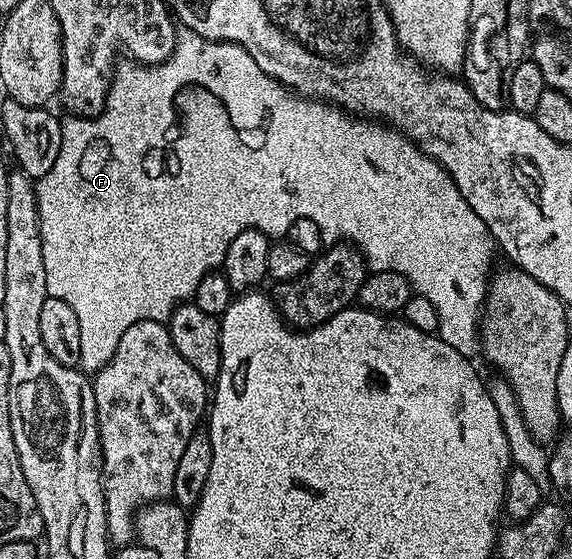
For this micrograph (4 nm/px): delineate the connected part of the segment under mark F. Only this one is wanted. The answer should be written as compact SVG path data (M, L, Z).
M188 30L178 35L175 50L160 64L125 63L129 64L116 65L105 99L105 108L98 116L82 118L70 115L69 121L62 123L62 145L59 147L55 166L36 181L47 290L50 296L63 298L63 302L67 302L71 310L75 310L75 318L79 318L80 367L86 373L96 374L103 365L111 362L119 346L119 338L123 338L127 326L135 326L135 322L140 320L168 321L169 315L178 304L192 301L204 276L218 271L225 263L227 246L231 246L231 238L235 238L235 234L243 234L243 230L254 228L270 238L277 238L283 232L281 220L292 222L299 218L311 218L311 222L319 226L321 239L326 245L348 242L358 248L372 271L403 274L416 295L428 298L435 305L435 310L439 313L436 335L447 342L447 346L459 350L459 354L470 358L478 355L479 317L485 302L485 293L489 291L491 269L494 267L493 238L483 218L479 218L479 214L475 214L475 210L467 206L467 198L459 194L445 167L421 151L404 132L398 132L369 118L354 118L350 113L326 101L300 95L275 78L263 74L263 70L259 70L259 62L255 62L255 58L251 58L251 54L247 54L243 46L227 44L223 40L208 40Z

